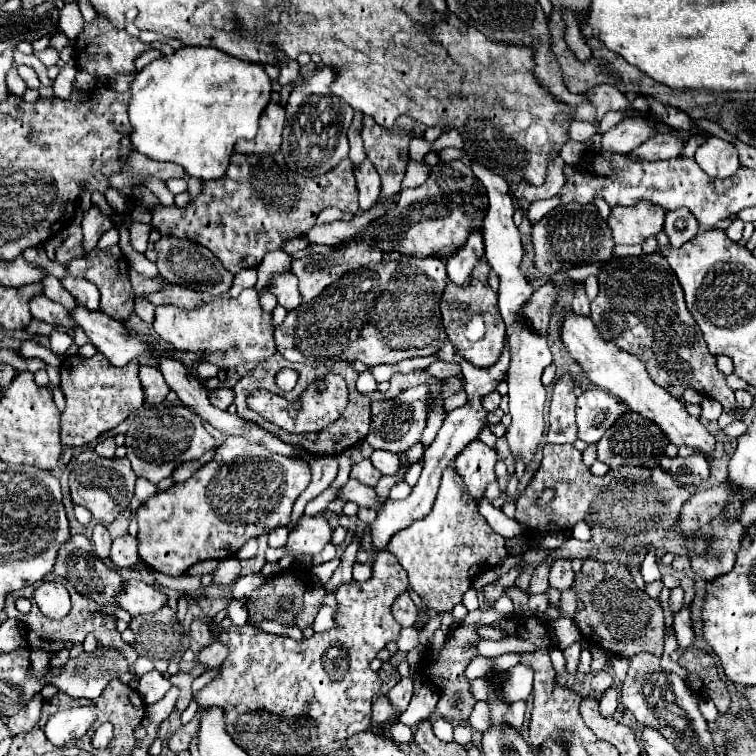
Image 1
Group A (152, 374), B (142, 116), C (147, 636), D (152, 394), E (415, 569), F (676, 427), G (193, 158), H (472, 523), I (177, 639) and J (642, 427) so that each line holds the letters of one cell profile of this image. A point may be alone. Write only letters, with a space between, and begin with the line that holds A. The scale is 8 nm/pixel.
A D
B G
C I
E H
F
J

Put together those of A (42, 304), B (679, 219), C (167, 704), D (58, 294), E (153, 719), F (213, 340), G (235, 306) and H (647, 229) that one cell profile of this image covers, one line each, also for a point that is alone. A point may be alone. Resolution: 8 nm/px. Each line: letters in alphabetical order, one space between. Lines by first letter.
A
B
C E
D
F G
H

